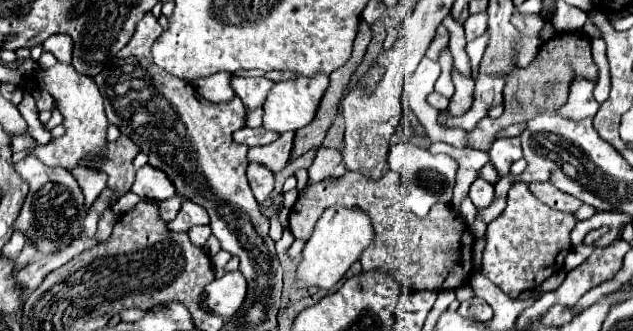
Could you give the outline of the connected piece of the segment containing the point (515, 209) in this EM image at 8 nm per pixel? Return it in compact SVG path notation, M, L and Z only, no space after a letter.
M515 183L509 189L505 211L499 215L499 219L493 219L487 225L487 245L485 245L485 251L483 251L483 273L501 291L505 291L509 297L517 297L521 291L535 289L539 283L543 283L543 279L547 279L557 271L556 265L559 259L560 268L563 266L563 259L565 259L567 251L571 249L569 233L575 227L575 223L577 221L575 221L575 217L571 213L561 213L561 211L555 211L555 209L549 209L541 201L537 201L529 193L527 183Z

